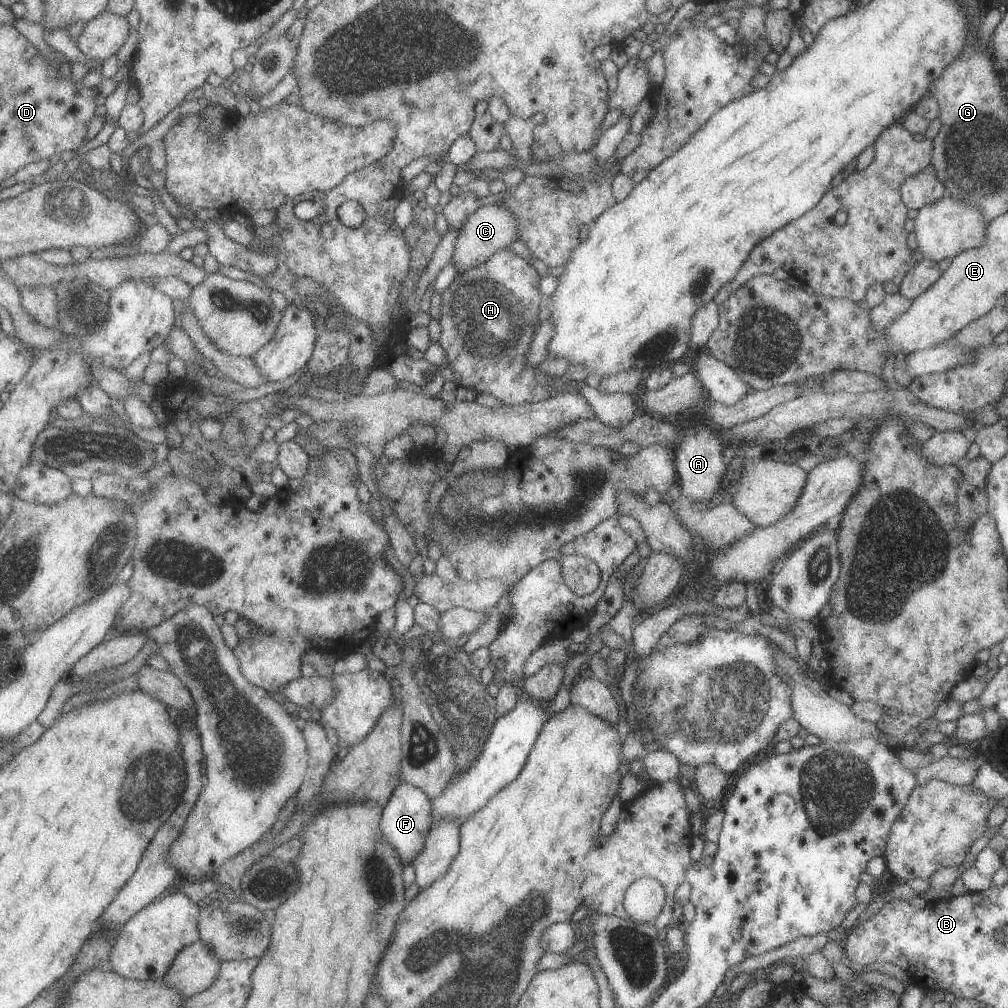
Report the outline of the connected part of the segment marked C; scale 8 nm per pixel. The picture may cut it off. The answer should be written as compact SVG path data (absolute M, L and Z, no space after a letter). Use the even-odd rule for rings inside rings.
M489 203L479 207L473 214L470 214L465 222L458 228L458 237L455 243L453 254L450 256L457 272L477 266L487 260L494 252L507 248L518 239L518 224L514 214L506 209L501 203Z

